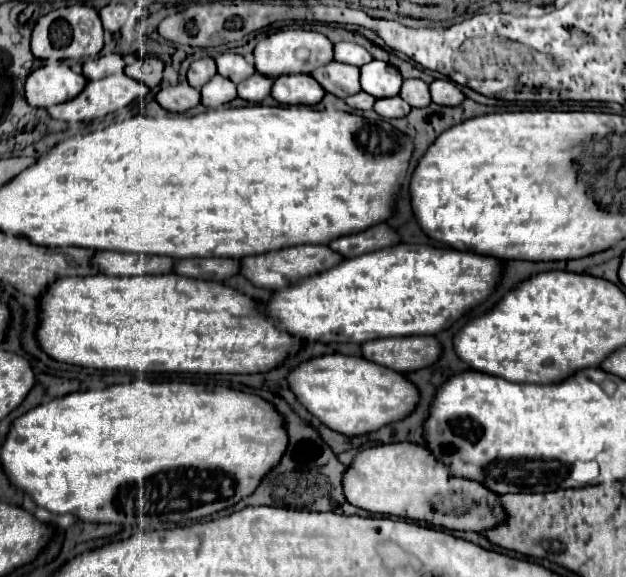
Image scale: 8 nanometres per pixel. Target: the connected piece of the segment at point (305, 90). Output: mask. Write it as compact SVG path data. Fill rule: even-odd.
M298 73L274 79L270 95L282 105L316 105L324 97L324 91L314 83L312 75Z

